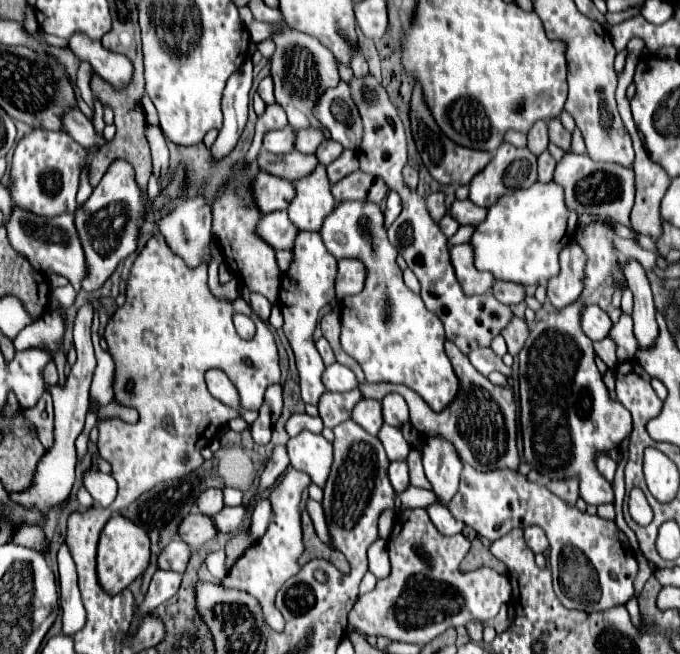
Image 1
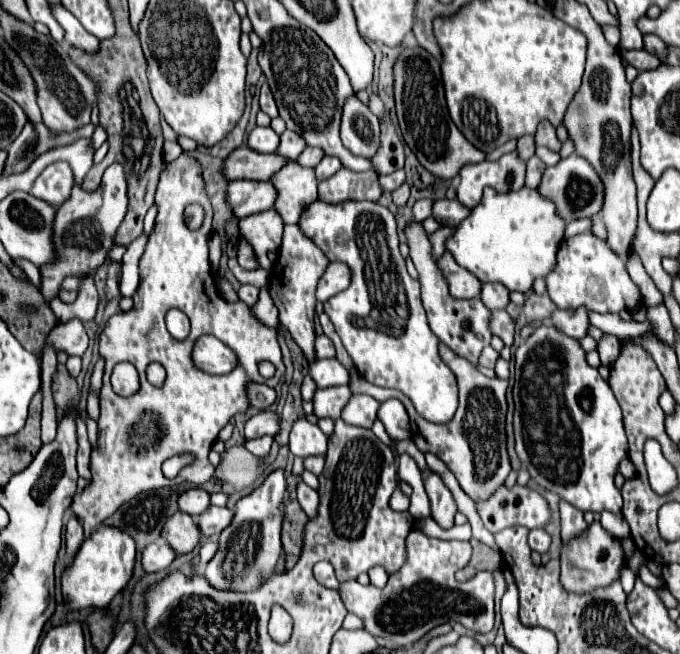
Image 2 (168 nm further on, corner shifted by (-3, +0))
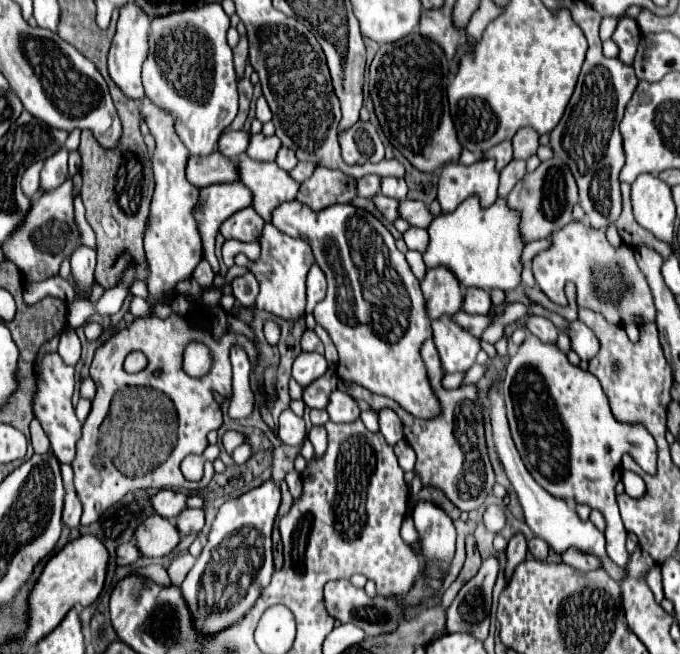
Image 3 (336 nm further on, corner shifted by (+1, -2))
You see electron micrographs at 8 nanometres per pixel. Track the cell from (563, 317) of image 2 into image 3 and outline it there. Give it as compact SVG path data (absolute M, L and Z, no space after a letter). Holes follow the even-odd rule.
M530 316L528 322L526 322L526 326L542 342L556 342L556 338L560 334L560 330L548 318L542 318L542 316Z

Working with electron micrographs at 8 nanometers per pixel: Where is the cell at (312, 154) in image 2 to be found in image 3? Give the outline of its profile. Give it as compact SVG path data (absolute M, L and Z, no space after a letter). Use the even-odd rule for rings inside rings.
M282 148L278 152L278 158L276 158L276 164L284 170L292 170L296 164L298 164L298 158L296 158L296 152L290 150L290 148Z

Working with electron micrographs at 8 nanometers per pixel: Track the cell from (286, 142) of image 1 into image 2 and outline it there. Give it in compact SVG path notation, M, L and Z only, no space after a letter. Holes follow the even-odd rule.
M256 126L250 134L248 134L248 148L256 150L256 152L274 152L278 146L278 134L272 132L270 128L260 128Z

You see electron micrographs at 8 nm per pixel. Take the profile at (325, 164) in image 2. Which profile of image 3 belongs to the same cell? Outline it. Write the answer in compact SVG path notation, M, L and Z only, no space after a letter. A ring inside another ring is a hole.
M300 162L300 164L290 172L290 176L292 176L296 182L304 182L304 180L308 180L308 176L312 176L312 172L316 170L316 166L318 166L318 164L312 164L312 162Z

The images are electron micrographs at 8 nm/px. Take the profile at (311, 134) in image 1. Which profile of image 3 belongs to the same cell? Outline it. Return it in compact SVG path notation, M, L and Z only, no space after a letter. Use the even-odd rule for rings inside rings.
M252 134L248 156L258 162L272 162L276 160L276 152L282 148L278 136L264 136L264 134Z

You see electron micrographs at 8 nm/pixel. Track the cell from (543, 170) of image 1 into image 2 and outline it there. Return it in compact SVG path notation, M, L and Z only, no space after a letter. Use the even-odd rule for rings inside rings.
M532 156L532 158L528 158L528 162L526 162L526 182L524 182L524 186L526 188L536 188L538 184L540 184L540 174L544 172L544 164L536 158L536 156Z

